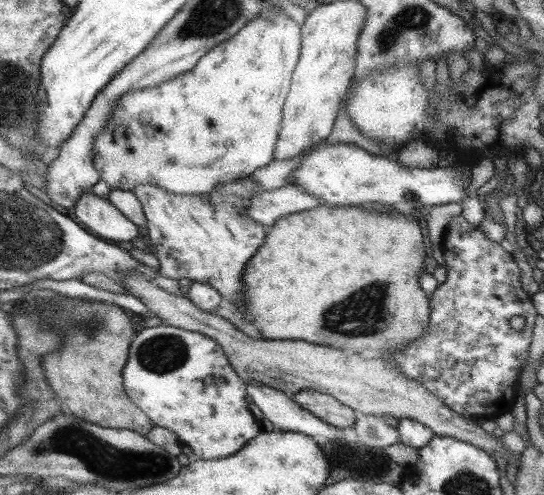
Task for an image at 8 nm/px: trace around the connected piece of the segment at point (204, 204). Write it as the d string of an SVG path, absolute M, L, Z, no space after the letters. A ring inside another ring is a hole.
M240 177L230 183L219 184L212 192L200 196L180 196L180 194L164 192L160 188L154 188L150 183L137 184L136 188L130 191L141 205L146 220L142 234L156 251L155 257L159 263L158 274L164 278L173 278L174 280L188 278L191 281L210 285L221 294L222 300L226 298L234 306L241 317L243 317L241 274L246 262L254 256L265 237L262 226L244 214L246 207L250 205L250 197L255 194L252 192L254 186L255 182L252 179Z

